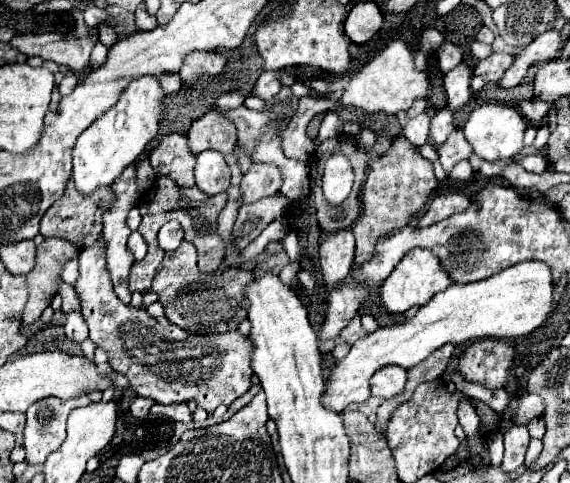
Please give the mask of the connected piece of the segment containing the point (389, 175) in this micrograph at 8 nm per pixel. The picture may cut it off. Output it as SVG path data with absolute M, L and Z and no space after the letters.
M397 136L391 142L391 150L387 150L381 156L373 156L369 160L369 174L361 188L361 218L353 224L353 234L357 238L357 252L355 262L365 262L373 256L375 240L383 232L401 230L409 224L409 220L423 210L423 206L429 202L429 194L437 186L437 178L433 174L433 164L425 160L419 150L405 140L403 136Z

